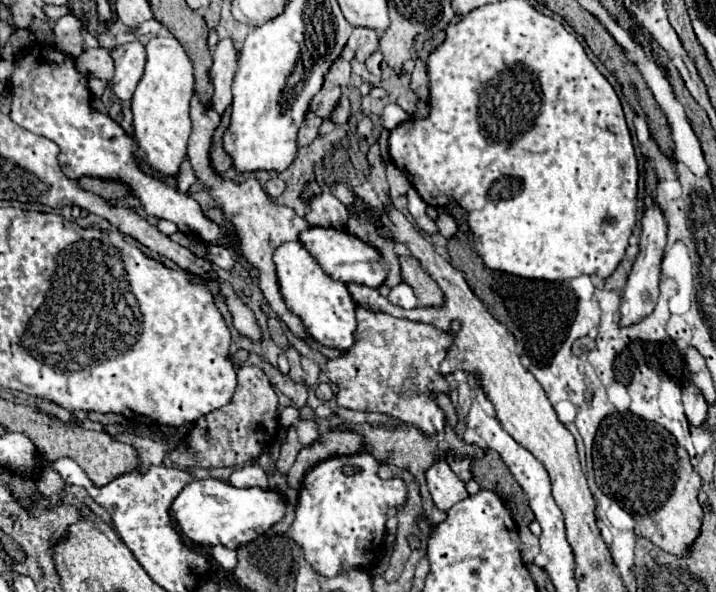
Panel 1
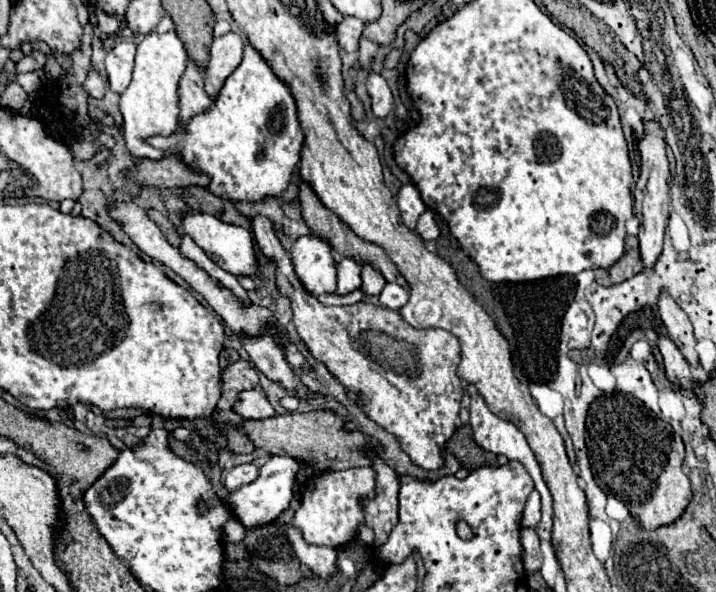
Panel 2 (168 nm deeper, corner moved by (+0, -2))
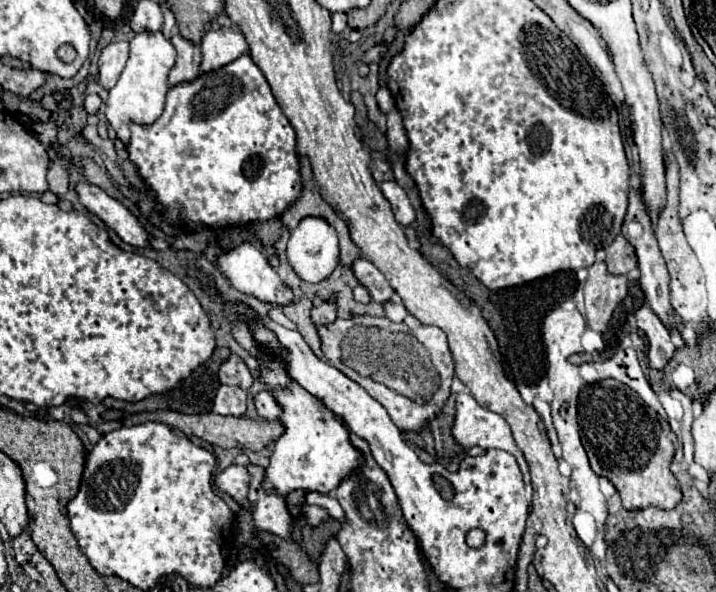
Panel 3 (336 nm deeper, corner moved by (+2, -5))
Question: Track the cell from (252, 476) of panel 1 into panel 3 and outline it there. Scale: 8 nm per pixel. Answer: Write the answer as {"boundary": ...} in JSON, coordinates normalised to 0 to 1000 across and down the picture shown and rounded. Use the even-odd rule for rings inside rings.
{"boundary":[[[324,784],[324,787],[318,787],[313,797],[307,797],[304,804],[302,804],[302,821],[310,828],[310,831],[316,831],[316,834],[321,834],[332,851],[338,851],[338,855],[346,855],[346,824],[349,824],[349,801],[346,801],[346,794],[344,794],[344,787],[330,787],[330,784]]]}

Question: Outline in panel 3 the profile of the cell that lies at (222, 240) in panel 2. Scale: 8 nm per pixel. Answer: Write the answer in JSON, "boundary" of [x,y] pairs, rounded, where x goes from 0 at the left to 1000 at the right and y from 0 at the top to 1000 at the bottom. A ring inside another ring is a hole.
{"boundary":[[[335,409],[330,419],[307,426],[302,432],[302,449],[330,490],[335,490],[346,500],[355,500],[374,514],[391,514],[391,517],[402,514],[408,507],[408,490],[394,480],[394,473],[383,459],[383,453],[374,446],[374,439],[360,426],[360,419],[352,409]]]}

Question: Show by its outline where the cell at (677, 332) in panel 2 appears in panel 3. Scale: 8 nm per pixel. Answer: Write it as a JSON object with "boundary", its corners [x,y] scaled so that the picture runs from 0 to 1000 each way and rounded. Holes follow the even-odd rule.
{"boundary":[[[880,328],[880,348],[877,348],[877,358],[874,358],[874,368],[872,368],[872,378],[869,378],[869,395],[872,402],[888,419],[888,432],[891,432],[891,453],[894,453],[894,483],[899,490],[899,500],[902,500],[902,514],[916,527],[916,534],[925,541],[925,547],[930,547],[936,557],[941,561],[950,561],[947,557],[947,544],[941,537],[941,520],[936,514],[936,503],[933,503],[933,476],[936,476],[936,466],[933,466],[933,456],[930,456],[930,446],[925,439],[925,429],[919,422],[919,412],[916,412],[916,402],[911,395],[911,375],[908,375],[908,365],[902,361],[902,351],[897,348],[897,338],[891,328]]]}

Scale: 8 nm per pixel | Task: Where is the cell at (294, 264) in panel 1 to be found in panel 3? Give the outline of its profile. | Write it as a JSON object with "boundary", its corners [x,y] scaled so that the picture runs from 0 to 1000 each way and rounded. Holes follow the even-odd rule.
{"boundary":[[[425,368],[405,395],[399,432],[402,432],[408,456],[425,476],[450,476],[472,449],[472,432],[475,432],[472,399],[466,395],[466,385],[458,375],[450,375],[450,368]]]}

